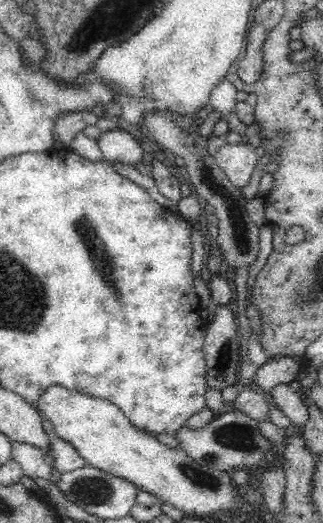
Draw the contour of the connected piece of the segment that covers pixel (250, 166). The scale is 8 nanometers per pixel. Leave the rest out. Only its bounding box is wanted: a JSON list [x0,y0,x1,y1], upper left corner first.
[215,144,256,190]

